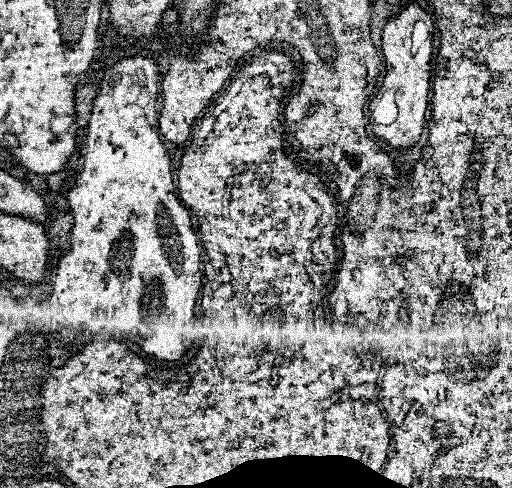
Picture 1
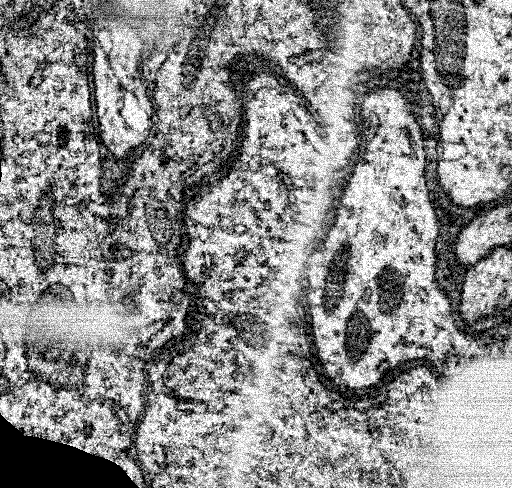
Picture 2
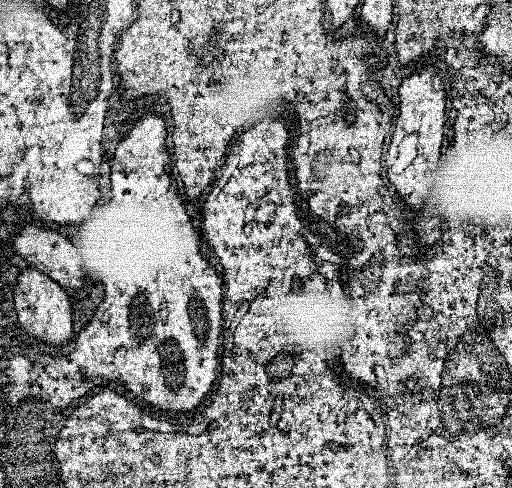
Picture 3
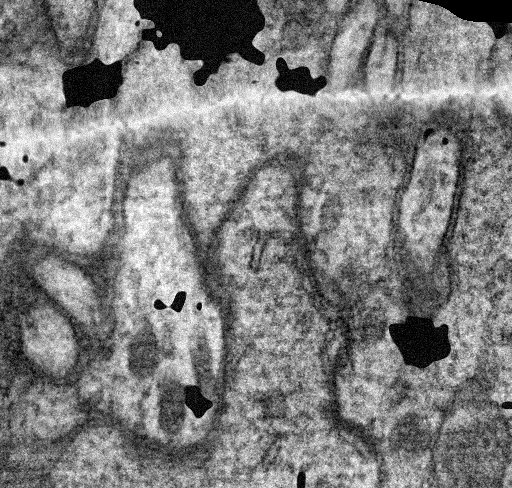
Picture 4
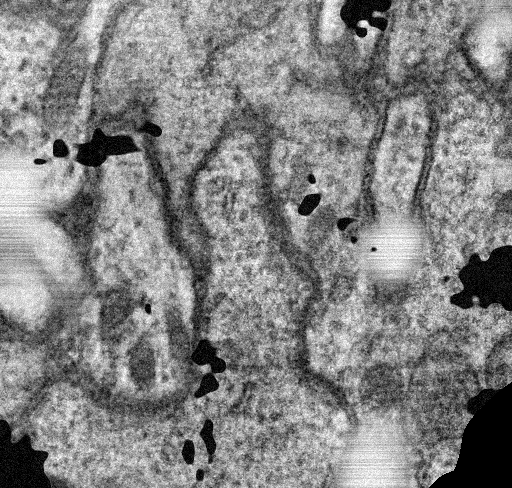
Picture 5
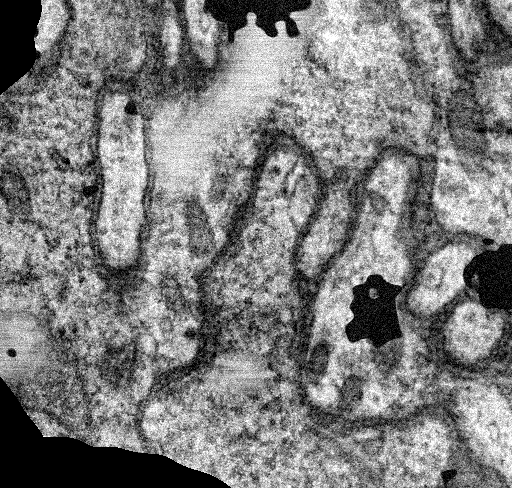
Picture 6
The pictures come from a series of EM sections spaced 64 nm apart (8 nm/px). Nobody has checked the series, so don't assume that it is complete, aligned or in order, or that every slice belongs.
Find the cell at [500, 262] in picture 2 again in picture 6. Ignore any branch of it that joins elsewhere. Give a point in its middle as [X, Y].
[471, 332]

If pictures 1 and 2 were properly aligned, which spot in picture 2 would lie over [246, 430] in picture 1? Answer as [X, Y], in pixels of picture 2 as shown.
[274, 448]

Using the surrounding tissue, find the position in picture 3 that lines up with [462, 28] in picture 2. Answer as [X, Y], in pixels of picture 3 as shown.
[75, 41]

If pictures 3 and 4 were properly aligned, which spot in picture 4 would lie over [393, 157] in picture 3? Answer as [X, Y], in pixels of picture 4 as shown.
[405, 203]

